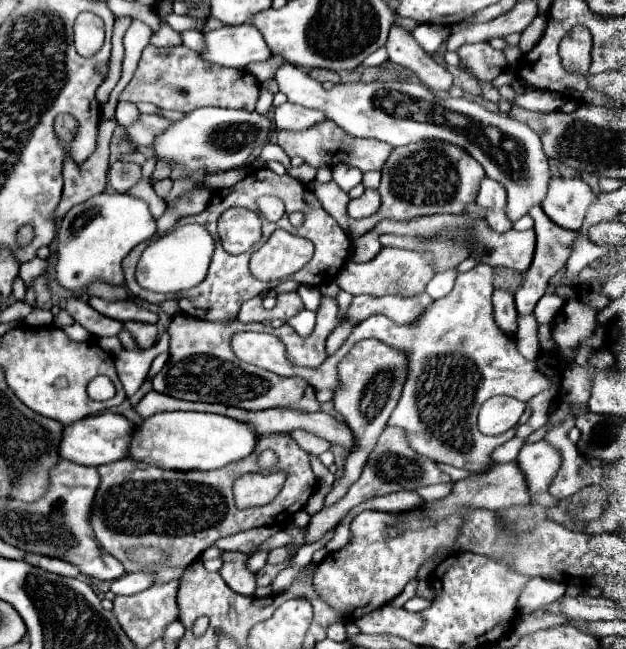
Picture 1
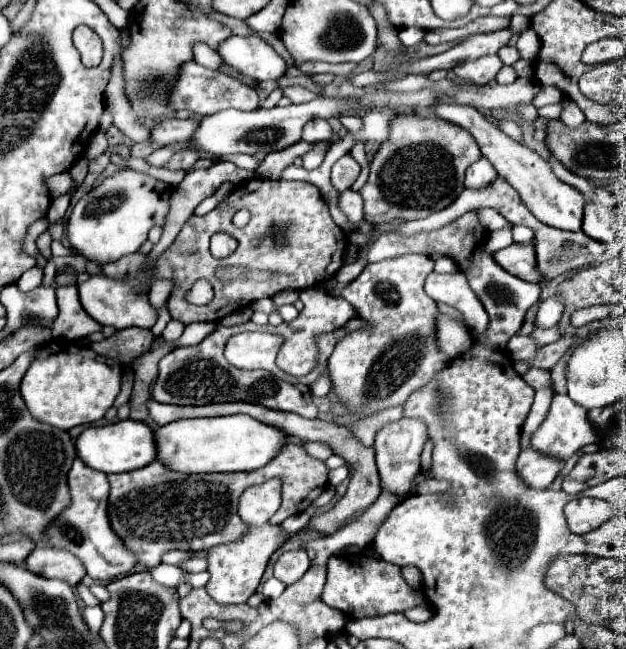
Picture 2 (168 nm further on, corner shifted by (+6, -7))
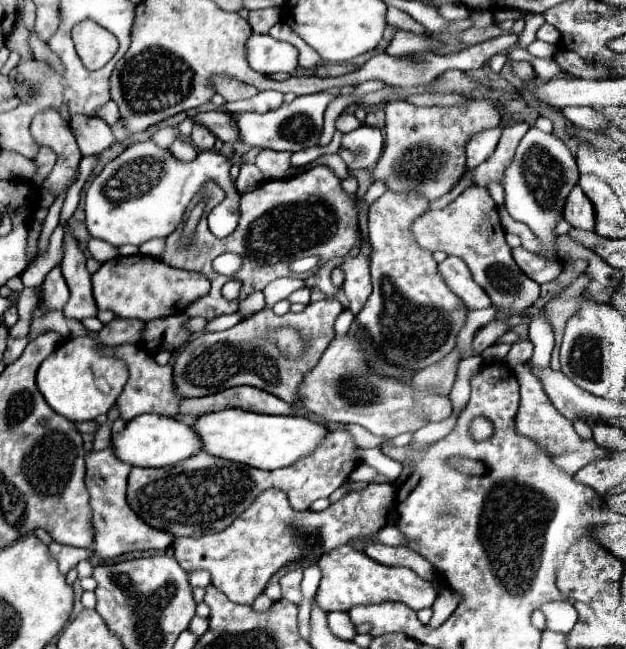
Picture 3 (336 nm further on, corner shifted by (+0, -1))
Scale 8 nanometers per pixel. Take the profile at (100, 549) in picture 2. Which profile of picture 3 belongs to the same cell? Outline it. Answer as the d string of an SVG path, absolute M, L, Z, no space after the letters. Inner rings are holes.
M107 447L105 451L87 453L85 463L87 463L85 485L87 485L89 497L91 497L93 525L95 525L95 543L91 549L99 557L111 559L111 557L117 557L123 553L149 551L149 549L163 551L173 543L173 539L175 539L173 533L167 533L167 531L147 525L141 517L137 517L131 511L131 507L127 503L127 475L133 467L129 463L117 459L111 447Z

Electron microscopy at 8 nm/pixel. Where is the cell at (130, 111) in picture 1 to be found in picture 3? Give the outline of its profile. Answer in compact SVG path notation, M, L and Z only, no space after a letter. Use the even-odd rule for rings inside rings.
M165 127L165 129L159 129L153 137L151 137L157 145L163 145L163 147L169 147L173 141L175 141L175 129L173 127Z

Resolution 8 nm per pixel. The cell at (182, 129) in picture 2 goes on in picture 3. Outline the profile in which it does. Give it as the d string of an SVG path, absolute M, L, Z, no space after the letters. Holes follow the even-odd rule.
M205 111L205 113L197 113L195 115L195 123L205 125L215 137L219 137L221 141L229 141L235 143L239 139L239 131L235 129L235 123L231 119L229 113L221 113L221 111Z

